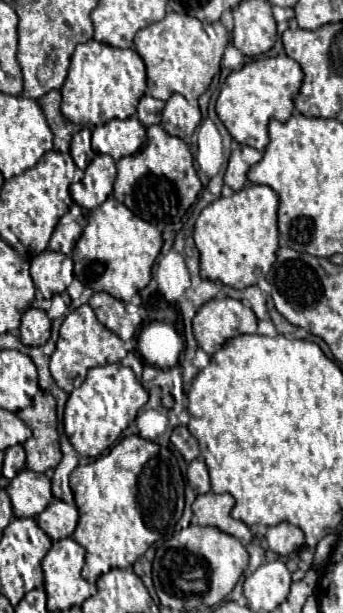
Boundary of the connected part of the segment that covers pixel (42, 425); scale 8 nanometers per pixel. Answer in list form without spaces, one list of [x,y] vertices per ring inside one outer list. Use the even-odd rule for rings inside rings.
[[[39,390],[33,398],[33,404],[25,410],[19,410],[17,416],[32,430],[31,438],[23,444],[26,468],[33,472],[55,468],[61,460],[55,398],[49,392]]]

